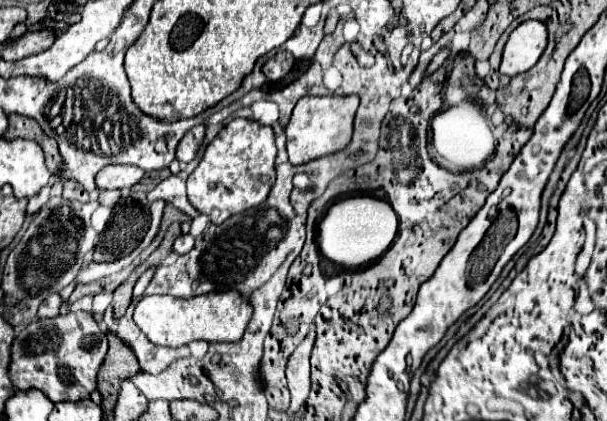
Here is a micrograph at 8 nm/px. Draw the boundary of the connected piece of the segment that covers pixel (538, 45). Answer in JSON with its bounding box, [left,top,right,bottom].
[500,21,548,75]

